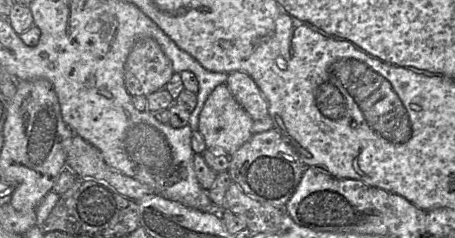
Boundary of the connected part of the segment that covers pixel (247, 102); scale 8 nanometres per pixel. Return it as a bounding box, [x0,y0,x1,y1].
[225,72,269,121]

